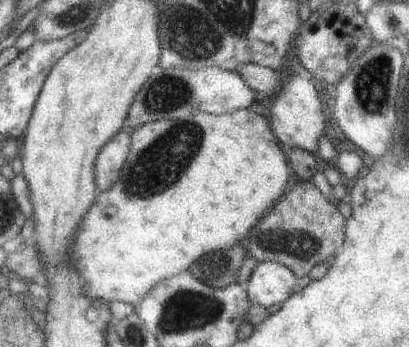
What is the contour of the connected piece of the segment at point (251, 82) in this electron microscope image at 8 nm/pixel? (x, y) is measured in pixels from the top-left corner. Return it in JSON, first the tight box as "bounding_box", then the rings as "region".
{"bounding_box":[233,63,283,98],"region":[[[244,63],[238,64],[233,70],[254,90],[254,92],[262,92],[269,98],[272,98],[274,90],[278,90],[282,82],[283,74],[272,68],[258,66],[257,64]]]}

